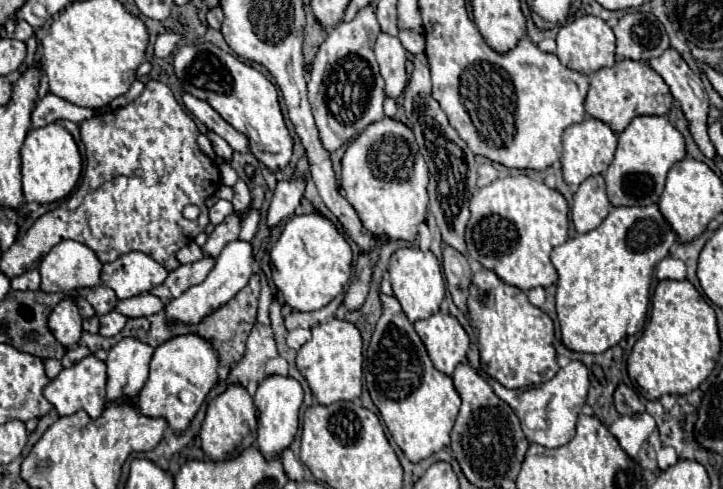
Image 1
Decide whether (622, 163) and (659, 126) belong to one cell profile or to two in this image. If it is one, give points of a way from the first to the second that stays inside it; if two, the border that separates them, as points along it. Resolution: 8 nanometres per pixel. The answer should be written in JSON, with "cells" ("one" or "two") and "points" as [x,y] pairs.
{"cells":"one","points":[[640,160]]}

